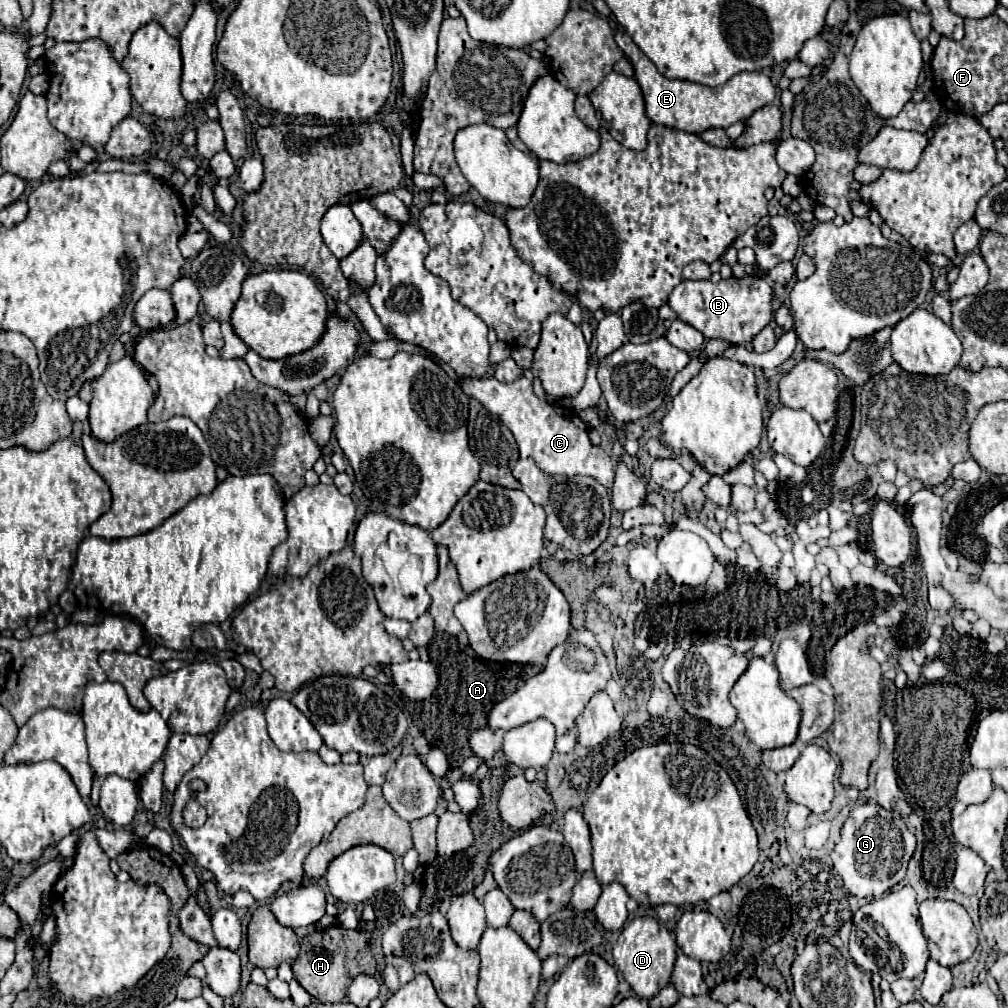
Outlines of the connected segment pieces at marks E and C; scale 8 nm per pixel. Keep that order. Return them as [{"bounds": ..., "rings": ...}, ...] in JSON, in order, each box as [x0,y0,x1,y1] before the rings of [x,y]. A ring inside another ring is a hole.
[{"bounds":[614,31,776,135],"rings":[[[617,31],[614,38],[618,47],[624,51],[626,59],[634,65],[636,81],[646,101],[646,115],[652,123],[698,135],[706,129],[726,129],[736,121],[746,121],[756,109],[772,103],[776,97],[776,87],[764,71],[744,71],[734,75],[720,87],[704,87],[700,83],[668,79],[660,75],[654,63],[642,53],[632,37],[628,37],[628,33]]]},{"bounds":[460,377,614,489],"rings":[[[460,377],[460,385],[466,395],[478,399],[512,431],[520,457],[532,457],[548,475],[588,475],[600,481],[600,485],[606,489],[612,487],[614,465],[602,447],[590,443],[588,425],[578,417],[576,411],[540,401],[532,391],[532,381],[520,377],[514,383],[500,383],[496,377]]]}]

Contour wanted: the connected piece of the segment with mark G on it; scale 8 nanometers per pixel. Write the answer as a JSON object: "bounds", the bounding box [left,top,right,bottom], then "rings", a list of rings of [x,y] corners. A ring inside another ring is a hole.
{"bounds":[832,803,916,899],"rings":[[[862,803],[850,811],[846,823],[842,825],[840,841],[832,851],[832,863],[852,895],[878,899],[904,879],[914,849],[916,837],[908,831],[904,819],[896,811],[882,809],[880,815],[878,805]]]}

